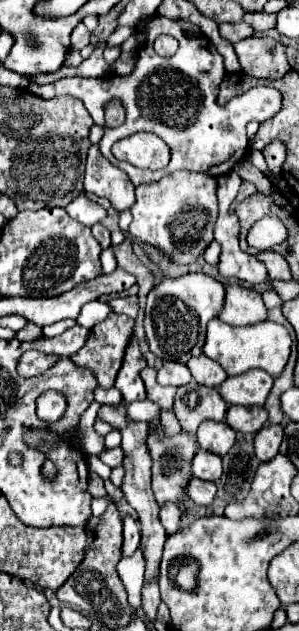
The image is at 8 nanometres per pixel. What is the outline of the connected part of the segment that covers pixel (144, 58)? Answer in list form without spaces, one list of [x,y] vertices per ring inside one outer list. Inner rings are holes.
[[[146,18],[146,44],[138,54],[136,70],[130,76],[114,76],[110,80],[102,78],[67,77],[54,84],[28,84],[28,92],[40,98],[56,98],[56,96],[74,96],[84,102],[90,116],[96,124],[104,122],[104,106],[112,100],[120,100],[126,108],[126,120],[122,126],[110,130],[106,128],[104,138],[100,140],[100,152],[118,168],[122,168],[134,186],[158,182],[164,174],[176,170],[194,170],[194,172],[210,172],[218,166],[218,174],[228,172],[232,166],[244,160],[248,152],[248,136],[246,124],[250,120],[268,120],[276,116],[282,108],[282,94],[272,86],[260,86],[230,100],[225,106],[218,106],[218,86],[226,76],[224,58],[218,54],[216,46],[210,44],[206,36],[186,36],[178,20],[168,18]],[[162,34],[168,34],[180,42],[178,52],[172,58],[158,58],[154,52],[154,40]],[[132,132],[154,132],[170,146],[170,164],[158,172],[140,170],[128,162],[116,160],[110,152],[112,144],[126,138]]]

